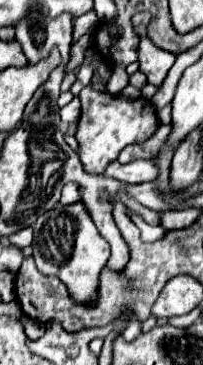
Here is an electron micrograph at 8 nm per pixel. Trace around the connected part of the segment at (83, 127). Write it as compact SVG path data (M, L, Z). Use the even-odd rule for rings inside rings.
M89 85L81 91L79 99L81 99L81 115L79 115L75 139L79 143L77 155L81 159L85 173L103 175L107 165L113 163L127 145L147 141L159 127L157 111L155 111L153 103L149 103L143 97L129 99L129 97L123 97L123 95L97 93Z

